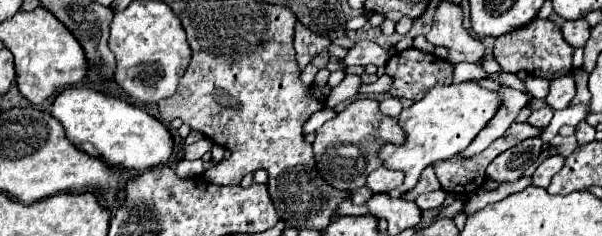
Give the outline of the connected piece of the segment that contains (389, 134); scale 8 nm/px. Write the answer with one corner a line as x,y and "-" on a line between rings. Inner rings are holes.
354,100
348,104
334,120
326,122
314,140
314,156
318,164
318,172
322,172
324,180
340,190
356,190
366,186
368,174
382,166
378,152
384,144
402,146
406,140
406,132
400,128
398,118
388,118
378,110
376,100

